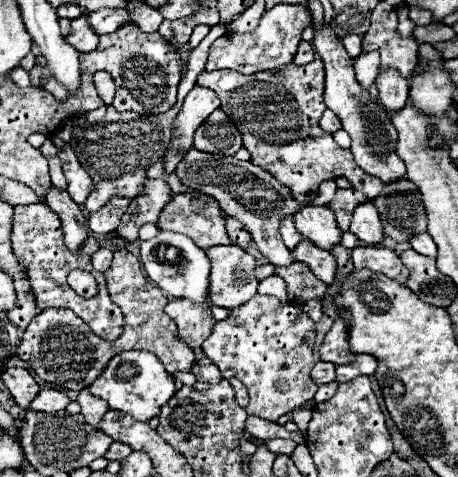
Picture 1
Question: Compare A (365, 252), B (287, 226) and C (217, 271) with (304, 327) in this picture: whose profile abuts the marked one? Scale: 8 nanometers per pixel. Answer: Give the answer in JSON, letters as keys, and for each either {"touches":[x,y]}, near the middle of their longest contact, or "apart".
{"A":"apart","B":"apart","C":{"touches":[243,302]}}

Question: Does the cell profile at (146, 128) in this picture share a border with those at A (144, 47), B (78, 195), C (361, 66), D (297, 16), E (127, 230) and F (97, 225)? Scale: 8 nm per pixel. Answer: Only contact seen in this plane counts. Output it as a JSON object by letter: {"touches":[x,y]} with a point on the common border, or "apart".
{"A":{"touches":[152,113]},"B":{"touches":[83,169]},"C":"apart","D":{"touches":[210,47]},"E":{"touches":[142,190]},"F":{"touches":[110,199]}}

